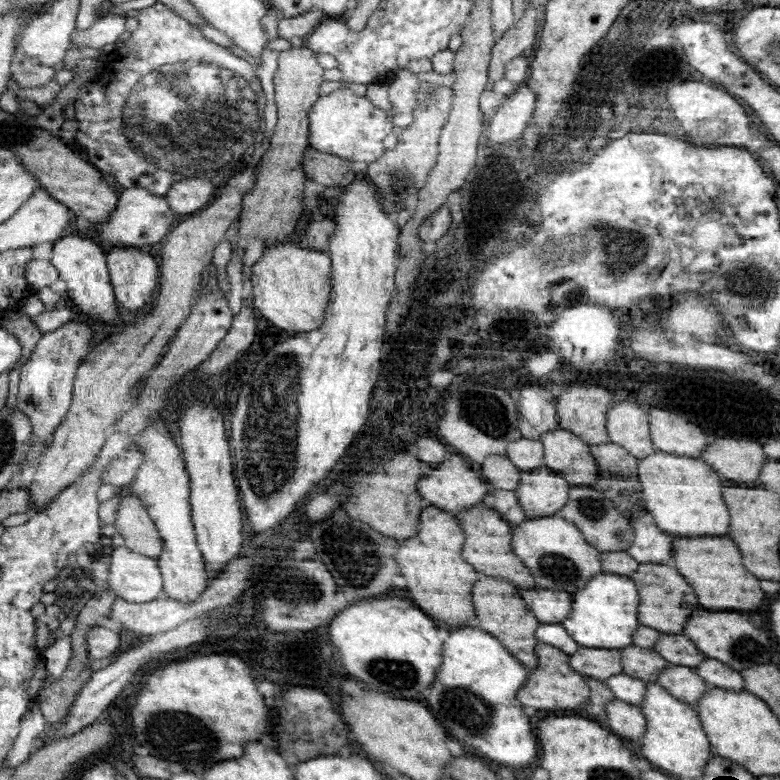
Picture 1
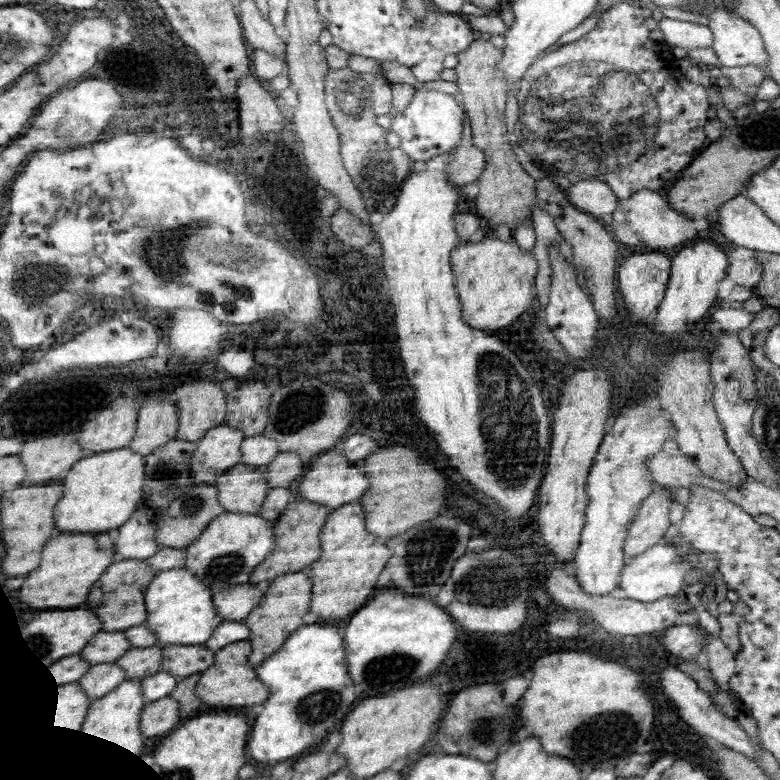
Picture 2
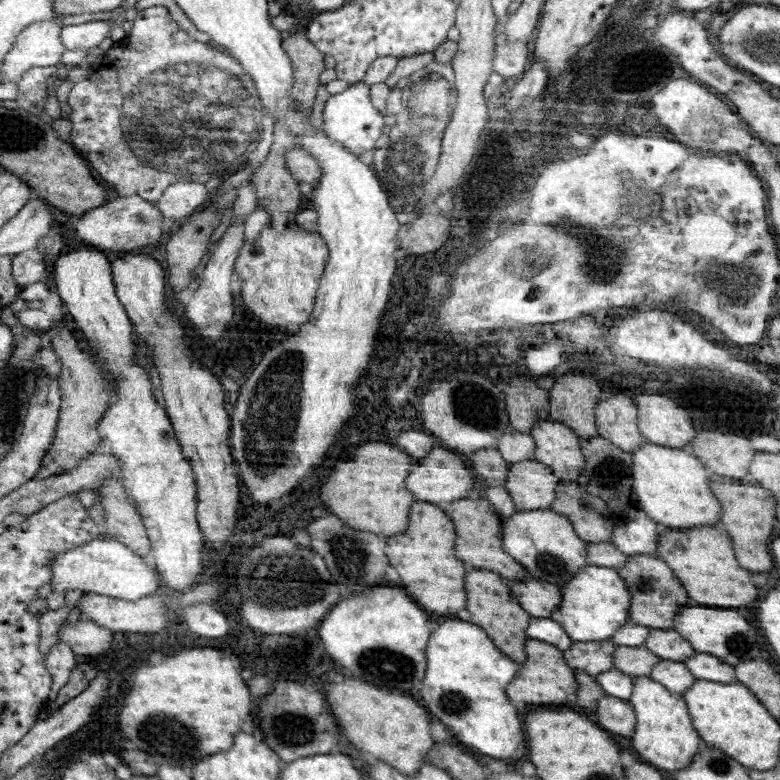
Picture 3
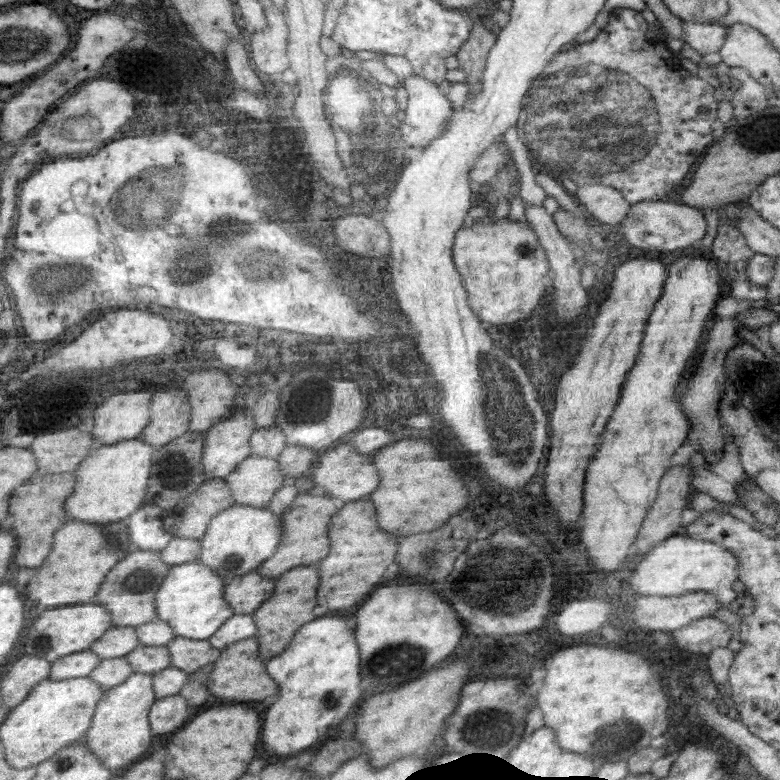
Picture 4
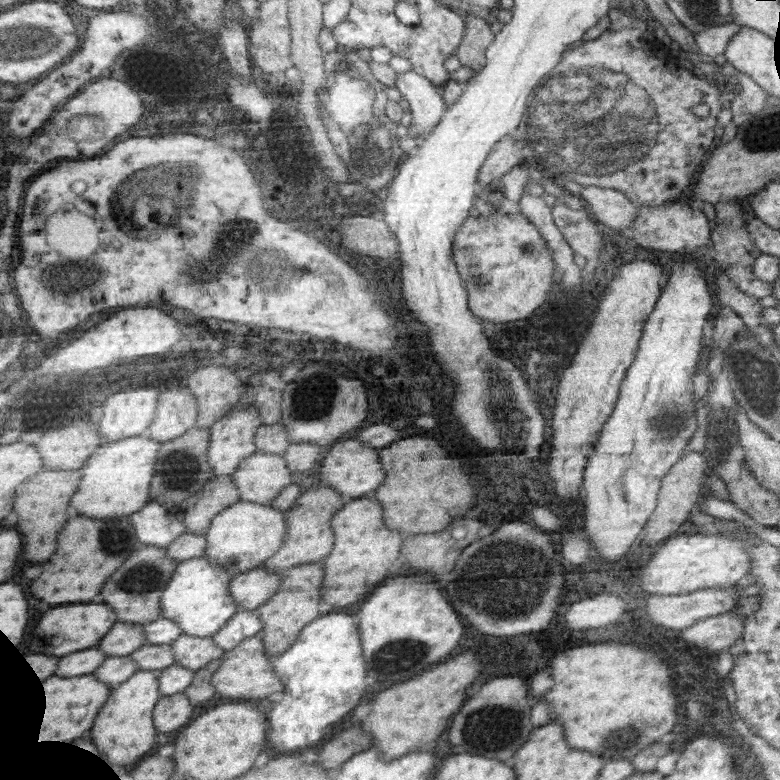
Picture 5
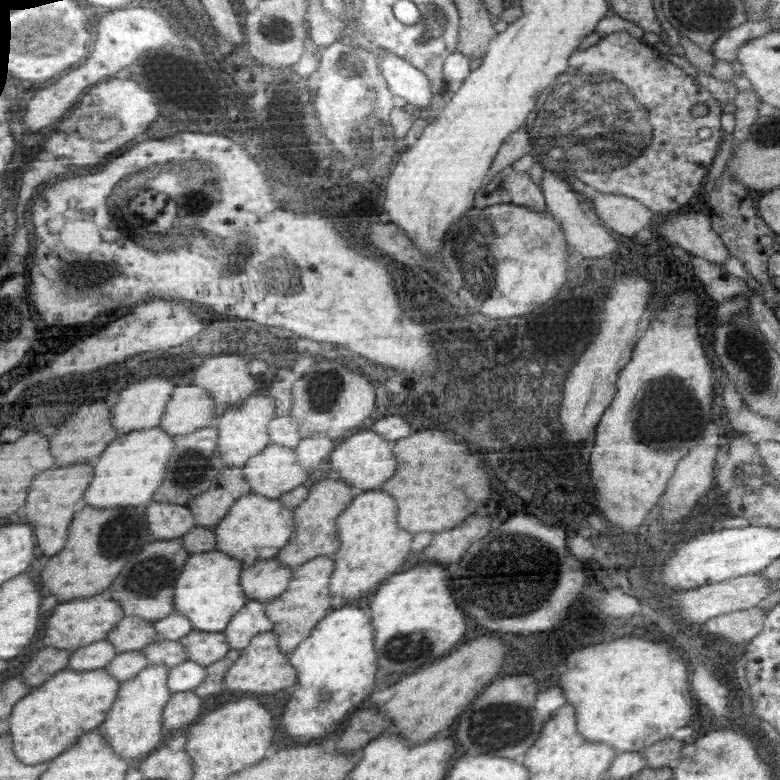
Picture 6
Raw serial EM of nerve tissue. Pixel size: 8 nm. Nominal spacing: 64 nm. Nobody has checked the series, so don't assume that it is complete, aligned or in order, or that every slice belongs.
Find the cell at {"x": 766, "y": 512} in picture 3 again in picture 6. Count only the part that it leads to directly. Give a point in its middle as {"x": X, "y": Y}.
{"x": 50, "y": 507}

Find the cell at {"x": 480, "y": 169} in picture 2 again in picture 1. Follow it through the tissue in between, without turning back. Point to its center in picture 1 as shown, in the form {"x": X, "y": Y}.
{"x": 326, "y": 170}

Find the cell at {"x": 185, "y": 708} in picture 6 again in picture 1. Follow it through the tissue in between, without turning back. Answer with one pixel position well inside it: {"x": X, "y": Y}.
{"x": 626, "y": 720}

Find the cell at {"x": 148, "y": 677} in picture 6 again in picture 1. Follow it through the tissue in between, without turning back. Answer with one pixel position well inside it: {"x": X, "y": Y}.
{"x": 674, "y": 743}

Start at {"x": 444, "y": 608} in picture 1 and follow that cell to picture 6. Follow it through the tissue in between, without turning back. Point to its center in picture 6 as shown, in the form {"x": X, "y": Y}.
{"x": 374, "y": 548}

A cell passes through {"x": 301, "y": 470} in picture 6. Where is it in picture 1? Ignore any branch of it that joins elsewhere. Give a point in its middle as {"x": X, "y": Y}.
{"x": 540, "y": 493}

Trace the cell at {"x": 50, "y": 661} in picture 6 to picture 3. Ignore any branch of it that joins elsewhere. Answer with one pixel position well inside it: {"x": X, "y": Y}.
{"x": 767, "y": 687}

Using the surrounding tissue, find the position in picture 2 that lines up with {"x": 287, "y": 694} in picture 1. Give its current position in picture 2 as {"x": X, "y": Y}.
{"x": 492, "y": 694}

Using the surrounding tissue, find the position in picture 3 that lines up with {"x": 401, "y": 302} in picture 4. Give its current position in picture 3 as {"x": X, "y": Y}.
{"x": 378, "y": 302}

